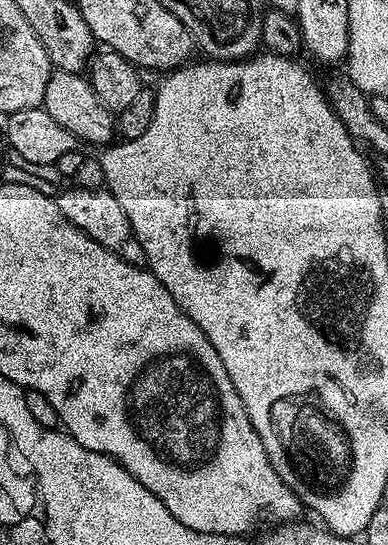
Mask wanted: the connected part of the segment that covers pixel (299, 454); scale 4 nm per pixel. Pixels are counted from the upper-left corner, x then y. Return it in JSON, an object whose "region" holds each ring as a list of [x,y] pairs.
{"region":[[[303,389],[303,411],[297,409],[293,397],[279,399],[277,411],[269,409],[269,430],[273,438],[281,445],[281,453],[285,457],[293,477],[298,483],[320,497],[333,497],[340,493],[352,478],[353,463],[357,461],[355,453],[347,453],[347,433],[343,431],[343,423],[333,419],[332,407],[327,411],[321,405],[322,395],[315,395],[315,391]]]}

